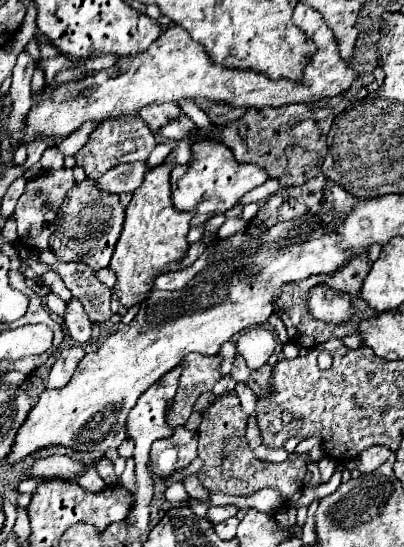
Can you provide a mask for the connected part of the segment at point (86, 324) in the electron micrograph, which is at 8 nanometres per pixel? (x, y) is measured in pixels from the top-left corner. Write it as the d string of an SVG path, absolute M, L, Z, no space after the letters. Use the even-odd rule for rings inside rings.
M74 298L66 304L66 316L64 316L64 324L66 324L66 330L70 334L72 340L84 344L90 340L90 334L92 334L92 322L88 320L82 304Z

